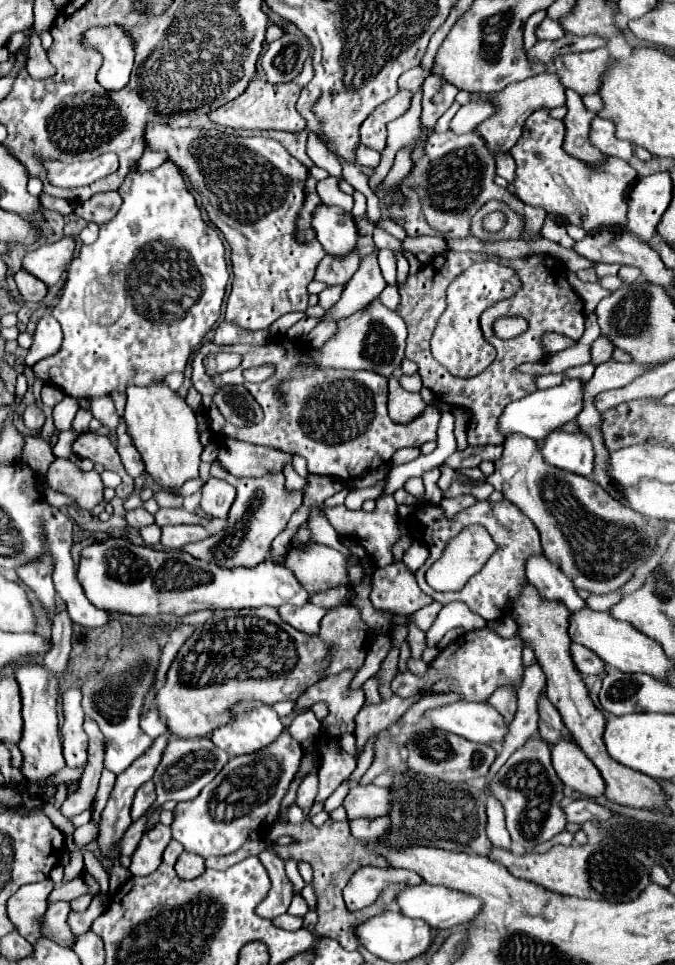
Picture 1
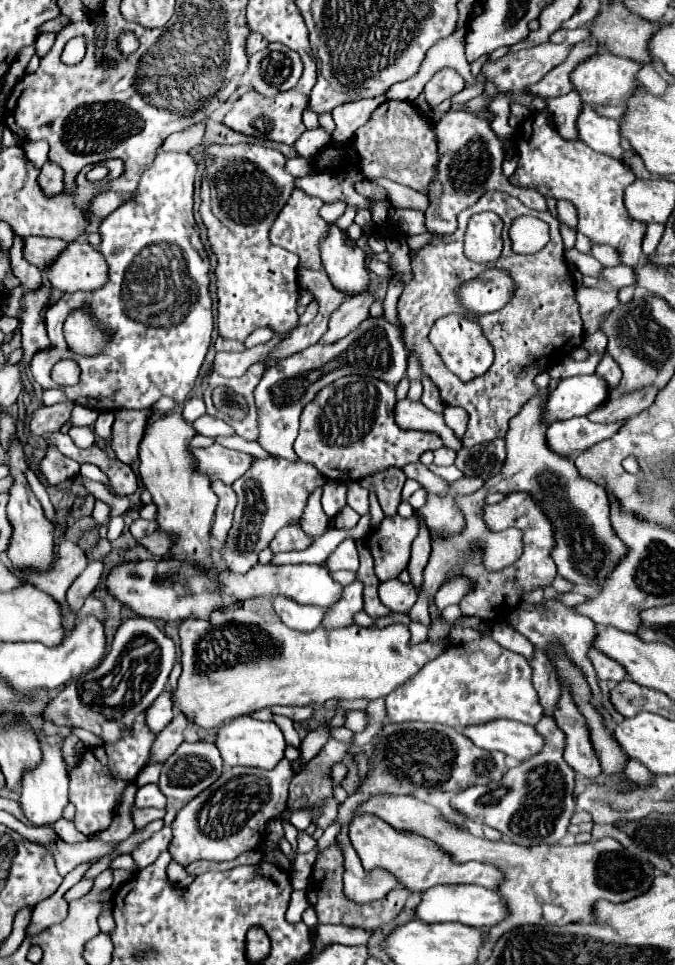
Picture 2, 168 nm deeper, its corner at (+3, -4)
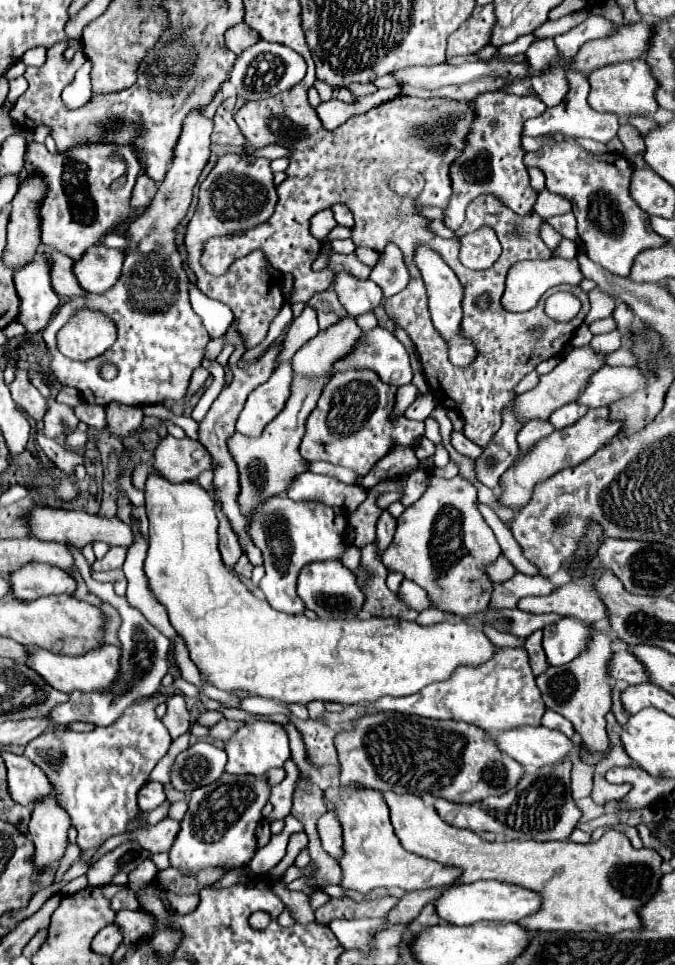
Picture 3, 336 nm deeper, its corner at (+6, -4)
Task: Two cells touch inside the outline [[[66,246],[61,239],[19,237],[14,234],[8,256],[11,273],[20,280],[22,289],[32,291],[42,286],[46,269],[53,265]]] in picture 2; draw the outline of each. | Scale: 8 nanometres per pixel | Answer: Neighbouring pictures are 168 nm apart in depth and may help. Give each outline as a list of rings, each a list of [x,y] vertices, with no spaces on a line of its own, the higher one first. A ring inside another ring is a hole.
[[[14,234],[8,256],[11,261],[11,273],[20,280],[22,289],[32,291],[42,286],[44,273],[24,257],[23,237]]]
[[[23,237],[24,257],[45,273],[55,258],[66,250],[67,244],[61,239],[46,237]]]

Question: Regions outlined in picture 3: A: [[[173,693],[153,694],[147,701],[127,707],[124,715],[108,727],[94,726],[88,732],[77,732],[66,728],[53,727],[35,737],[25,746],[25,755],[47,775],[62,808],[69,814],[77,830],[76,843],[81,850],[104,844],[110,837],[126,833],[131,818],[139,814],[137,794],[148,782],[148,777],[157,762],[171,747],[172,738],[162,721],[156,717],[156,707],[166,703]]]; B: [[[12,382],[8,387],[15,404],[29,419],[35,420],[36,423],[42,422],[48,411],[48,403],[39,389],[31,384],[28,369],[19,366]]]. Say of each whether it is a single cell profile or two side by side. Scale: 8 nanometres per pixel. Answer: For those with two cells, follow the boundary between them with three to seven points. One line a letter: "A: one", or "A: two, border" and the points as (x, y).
A: one
B: one

